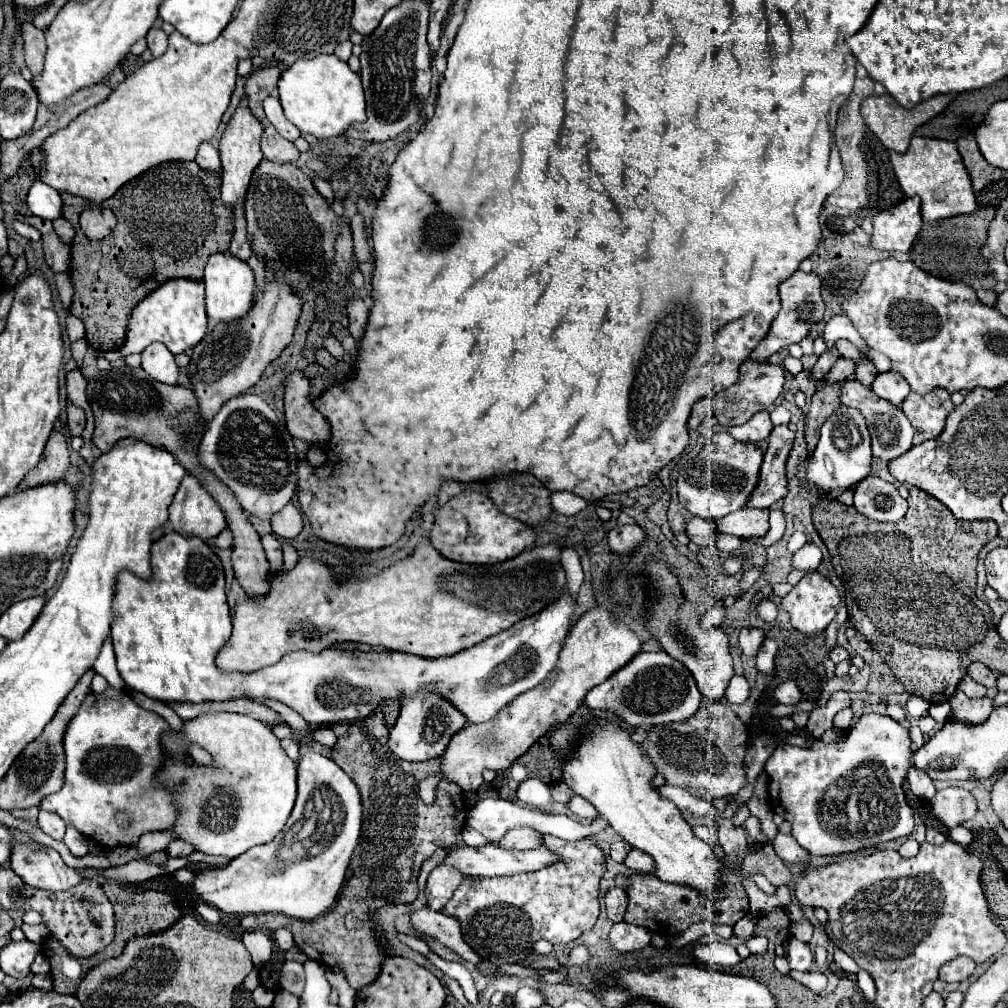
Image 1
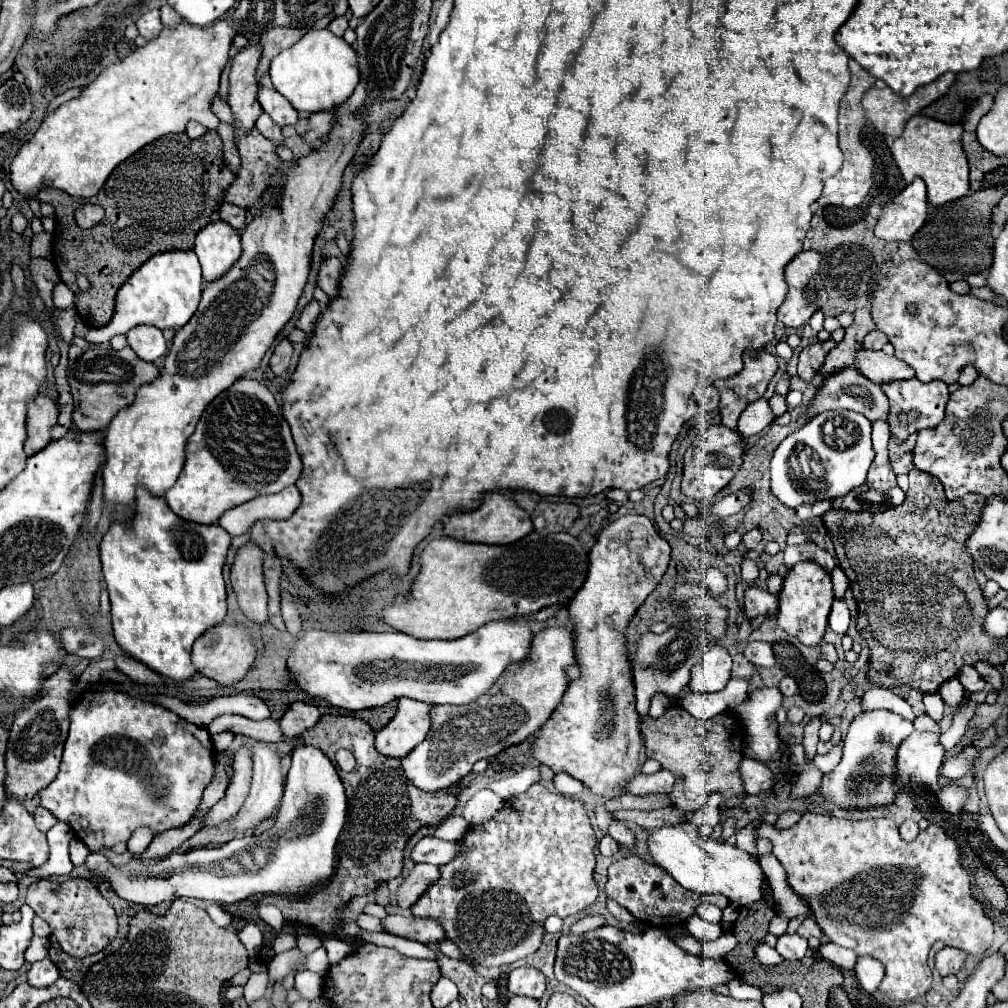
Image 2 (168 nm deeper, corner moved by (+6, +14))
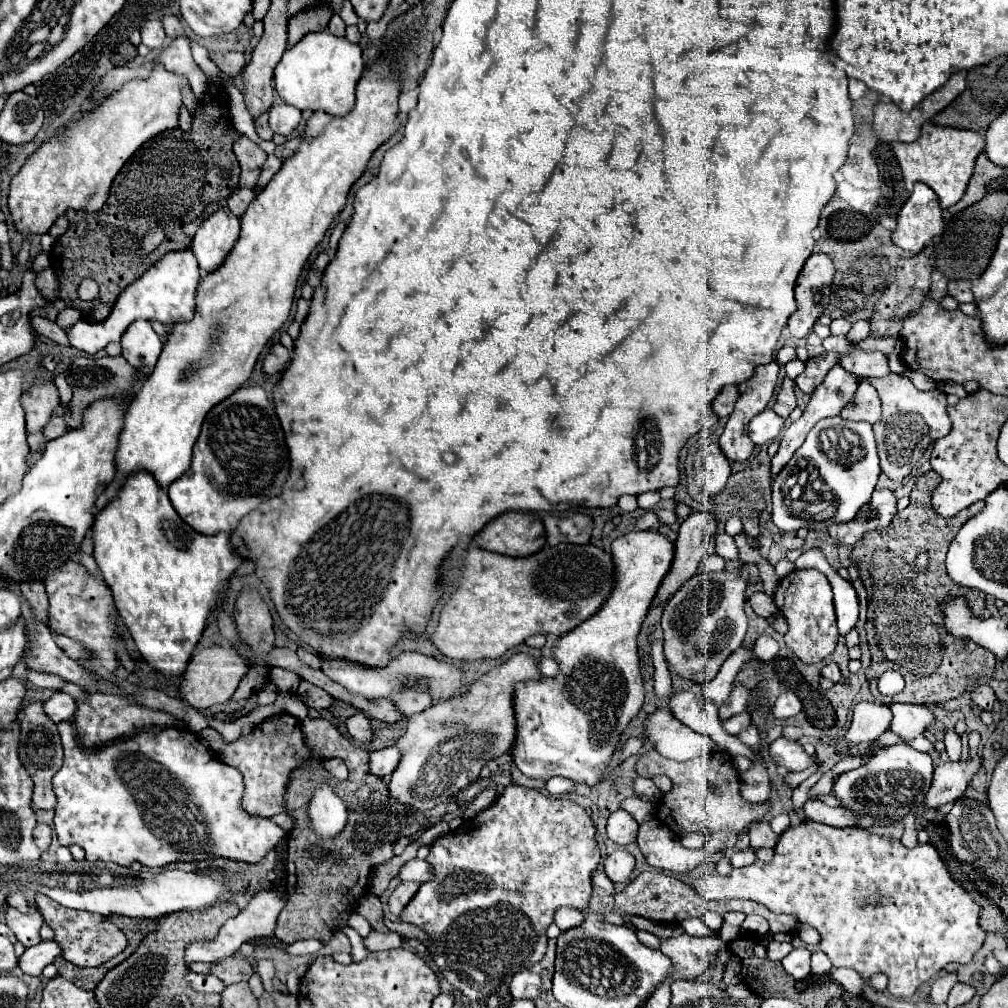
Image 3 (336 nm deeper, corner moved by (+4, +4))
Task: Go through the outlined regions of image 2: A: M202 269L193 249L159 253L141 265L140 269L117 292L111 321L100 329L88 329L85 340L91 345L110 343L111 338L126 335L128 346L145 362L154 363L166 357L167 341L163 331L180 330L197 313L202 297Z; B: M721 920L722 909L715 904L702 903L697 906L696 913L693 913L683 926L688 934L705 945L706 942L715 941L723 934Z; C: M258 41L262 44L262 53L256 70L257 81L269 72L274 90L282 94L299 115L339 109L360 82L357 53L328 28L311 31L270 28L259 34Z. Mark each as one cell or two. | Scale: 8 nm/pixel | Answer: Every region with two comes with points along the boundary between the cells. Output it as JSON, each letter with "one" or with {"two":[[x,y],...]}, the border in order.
{"A":{"two":[[162,331],[154,325],[140,324],[135,325],[125,334]]},"B":{"two":[[695,914],[710,923],[720,923]]},"C":{"two":[[306,31],[295,43],[282,49],[270,61],[268,71]]}}

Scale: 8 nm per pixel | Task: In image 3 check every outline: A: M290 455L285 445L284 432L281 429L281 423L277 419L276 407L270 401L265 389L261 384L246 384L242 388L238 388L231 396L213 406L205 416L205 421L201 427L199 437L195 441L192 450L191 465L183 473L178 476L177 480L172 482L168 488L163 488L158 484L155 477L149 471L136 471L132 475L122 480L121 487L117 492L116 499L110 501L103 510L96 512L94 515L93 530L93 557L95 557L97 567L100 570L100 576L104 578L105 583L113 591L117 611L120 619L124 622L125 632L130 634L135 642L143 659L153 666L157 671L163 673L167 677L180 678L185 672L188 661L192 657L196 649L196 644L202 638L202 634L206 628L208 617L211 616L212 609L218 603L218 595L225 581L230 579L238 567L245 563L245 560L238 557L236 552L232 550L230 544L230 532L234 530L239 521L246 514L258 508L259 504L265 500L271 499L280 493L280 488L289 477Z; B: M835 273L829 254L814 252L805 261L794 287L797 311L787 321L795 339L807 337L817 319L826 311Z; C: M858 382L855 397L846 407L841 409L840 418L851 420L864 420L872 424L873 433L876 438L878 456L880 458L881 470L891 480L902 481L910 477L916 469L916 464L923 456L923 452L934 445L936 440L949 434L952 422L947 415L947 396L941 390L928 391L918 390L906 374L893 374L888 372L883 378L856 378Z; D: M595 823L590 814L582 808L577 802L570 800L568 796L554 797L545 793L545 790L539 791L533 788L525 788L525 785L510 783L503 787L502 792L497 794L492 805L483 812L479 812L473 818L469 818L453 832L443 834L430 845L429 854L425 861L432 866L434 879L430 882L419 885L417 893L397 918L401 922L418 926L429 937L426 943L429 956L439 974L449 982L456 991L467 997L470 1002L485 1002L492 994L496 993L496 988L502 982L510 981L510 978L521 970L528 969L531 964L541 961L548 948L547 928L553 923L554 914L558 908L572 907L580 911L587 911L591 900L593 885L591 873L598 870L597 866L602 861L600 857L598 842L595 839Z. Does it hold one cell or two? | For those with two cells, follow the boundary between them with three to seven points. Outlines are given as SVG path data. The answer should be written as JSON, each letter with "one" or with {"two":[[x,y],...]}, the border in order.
{"A":{"two":[[166,489],[176,513],[195,530],[206,534],[219,530],[229,533]]},"B":"one","C":{"two":[[858,382],[863,380],[868,382],[875,389],[881,403],[879,418],[872,425]]},"D":"one"}

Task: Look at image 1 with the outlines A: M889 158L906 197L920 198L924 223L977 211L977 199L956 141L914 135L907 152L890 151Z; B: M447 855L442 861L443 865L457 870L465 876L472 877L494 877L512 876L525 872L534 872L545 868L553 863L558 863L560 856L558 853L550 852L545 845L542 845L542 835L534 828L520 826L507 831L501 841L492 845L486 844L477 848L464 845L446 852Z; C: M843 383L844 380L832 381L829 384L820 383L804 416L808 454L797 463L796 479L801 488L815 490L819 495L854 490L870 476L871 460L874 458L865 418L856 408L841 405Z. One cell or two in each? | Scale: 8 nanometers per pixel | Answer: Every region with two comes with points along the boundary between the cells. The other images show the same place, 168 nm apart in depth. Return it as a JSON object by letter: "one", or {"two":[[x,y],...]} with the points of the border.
{"A":"one","B":{"two":[[493,844],[504,848],[520,850],[542,845]]},"C":{"two":[[841,406],[822,424],[819,429],[818,440],[812,451],[808,454]]}}

